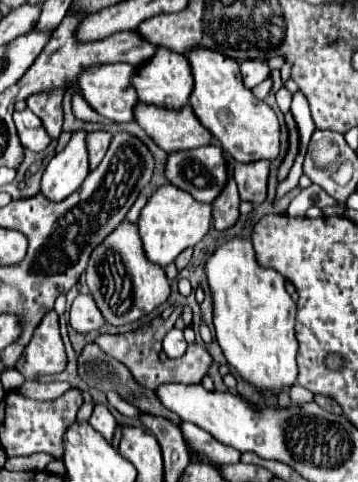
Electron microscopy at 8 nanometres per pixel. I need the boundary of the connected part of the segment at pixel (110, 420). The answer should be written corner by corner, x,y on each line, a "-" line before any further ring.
96,404
96,406
94,406
94,412
92,412
92,416
90,416
88,422
90,422
92,428
98,430
108,442
112,442
112,432
114,432
114,428
116,428
116,420
114,420
114,416
110,414
110,410
108,410
104,404

